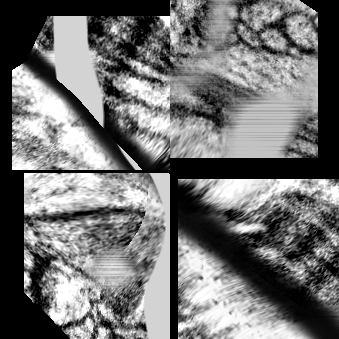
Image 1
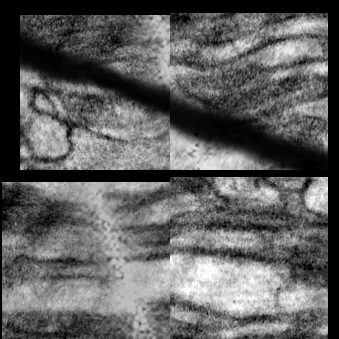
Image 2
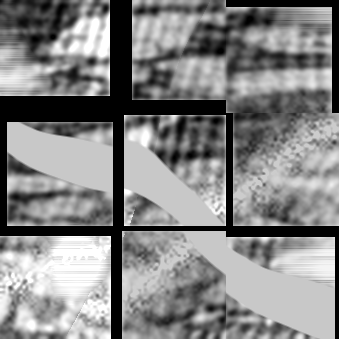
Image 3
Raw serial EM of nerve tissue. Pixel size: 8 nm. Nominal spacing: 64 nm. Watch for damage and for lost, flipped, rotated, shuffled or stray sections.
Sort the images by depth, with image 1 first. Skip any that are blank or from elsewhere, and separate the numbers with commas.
1, 3, 2

